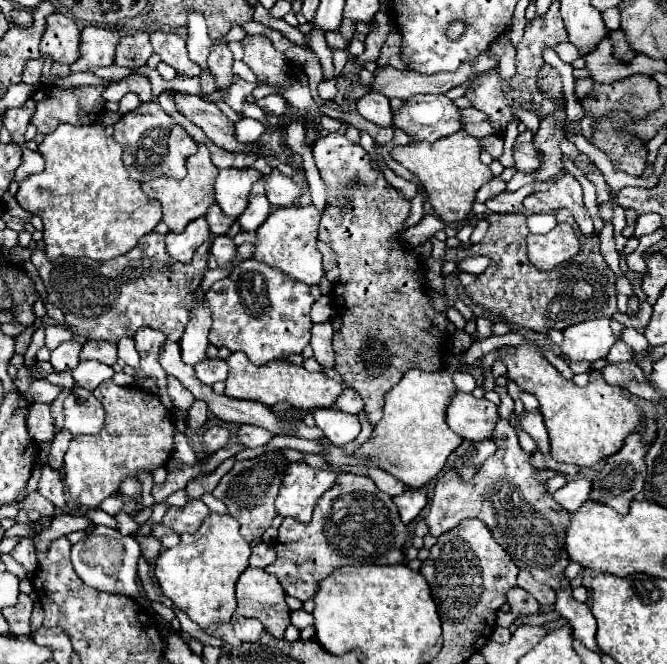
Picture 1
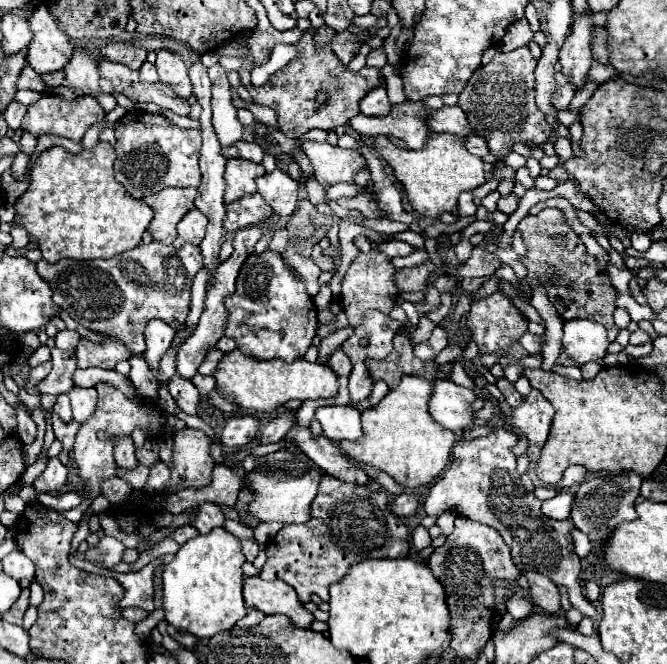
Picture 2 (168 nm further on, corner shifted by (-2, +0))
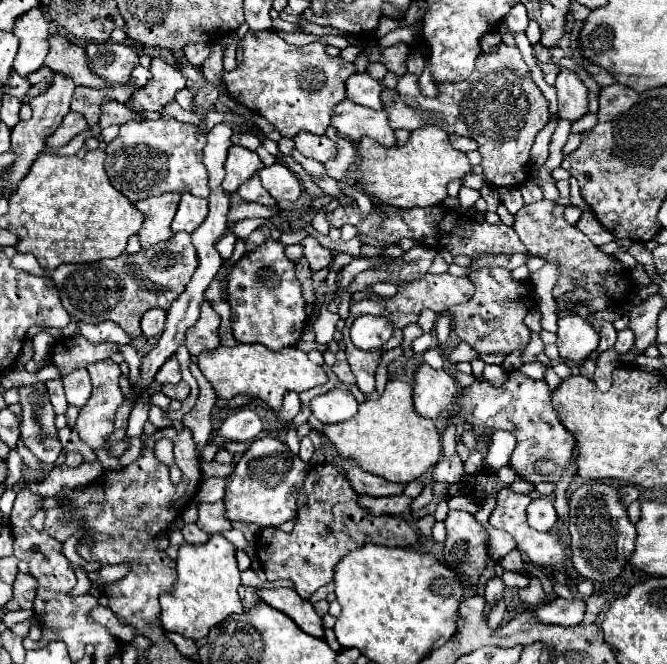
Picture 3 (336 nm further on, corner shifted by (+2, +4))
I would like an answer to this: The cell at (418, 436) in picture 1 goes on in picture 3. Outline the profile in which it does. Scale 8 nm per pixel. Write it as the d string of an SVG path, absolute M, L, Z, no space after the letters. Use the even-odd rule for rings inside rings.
M388 381L378 399L368 399L358 405L358 413L334 425L324 425L324 435L334 443L338 453L352 459L362 471L384 477L394 483L410 483L422 477L440 461L442 439L434 421L420 417L414 411L410 385L404 381Z

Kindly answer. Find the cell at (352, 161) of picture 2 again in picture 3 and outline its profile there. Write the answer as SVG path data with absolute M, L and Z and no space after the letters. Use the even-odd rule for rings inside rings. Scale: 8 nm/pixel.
M300 131L298 135L294 135L294 143L302 155L316 159L316 161L328 161L328 157L336 155L336 143L328 139L326 135L314 135L314 133Z

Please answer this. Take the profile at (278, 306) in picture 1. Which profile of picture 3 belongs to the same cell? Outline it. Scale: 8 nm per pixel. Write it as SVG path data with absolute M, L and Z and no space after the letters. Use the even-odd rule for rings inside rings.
M270 239L264 247L244 255L228 273L228 295L230 307L236 313L232 331L238 343L260 343L272 351L294 345L304 327L306 311L300 283L294 275L294 263L284 255L284 245Z

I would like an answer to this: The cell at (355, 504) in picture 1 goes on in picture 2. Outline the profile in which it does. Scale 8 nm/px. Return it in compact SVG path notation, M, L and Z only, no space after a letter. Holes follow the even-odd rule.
M324 475L320 491L312 501L312 519L304 525L284 525L278 535L268 543L266 555L268 561L260 571L262 579L282 579L296 589L296 595L302 603L318 595L322 601L328 601L328 587L340 581L352 563L366 559L398 559L408 555L408 529L396 513L390 509L390 495L386 491L374 491L368 485L344 483L334 475Z

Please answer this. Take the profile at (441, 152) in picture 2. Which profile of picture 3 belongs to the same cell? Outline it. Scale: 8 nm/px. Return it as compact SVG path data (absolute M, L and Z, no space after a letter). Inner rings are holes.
M426 125L412 131L406 145L382 147L374 139L364 137L358 141L356 149L356 183L366 195L400 209L432 207L442 203L446 199L446 185L464 177L472 169L468 157L462 151L456 151L448 141L448 133L436 125Z

